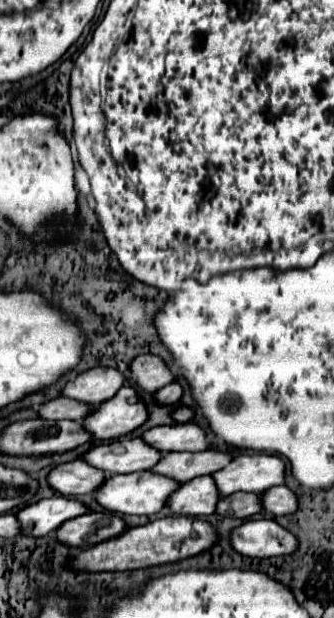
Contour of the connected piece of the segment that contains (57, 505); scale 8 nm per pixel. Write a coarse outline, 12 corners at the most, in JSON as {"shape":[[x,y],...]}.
{"shape":[[51,497],[21,509],[23,535],[45,537],[91,509]]}

